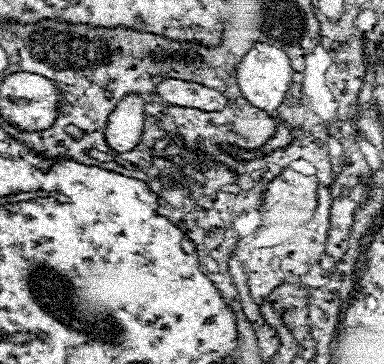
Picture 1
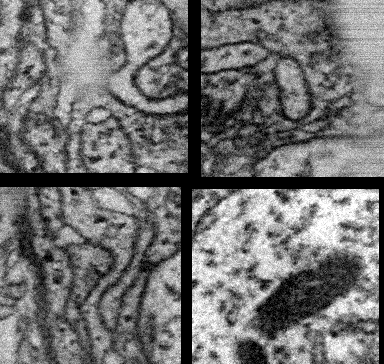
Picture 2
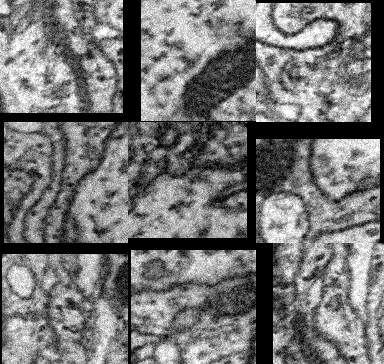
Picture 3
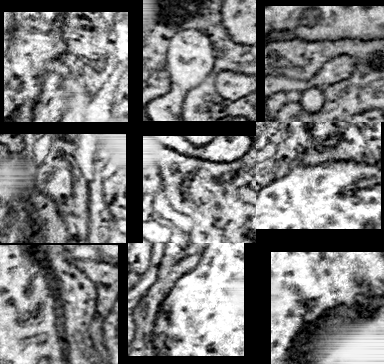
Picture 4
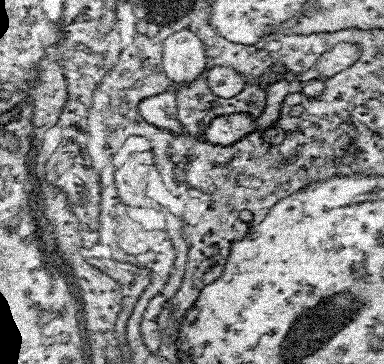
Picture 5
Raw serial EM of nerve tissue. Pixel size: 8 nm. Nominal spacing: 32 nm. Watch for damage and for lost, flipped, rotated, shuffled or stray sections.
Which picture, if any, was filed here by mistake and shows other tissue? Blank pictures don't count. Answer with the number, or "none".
none

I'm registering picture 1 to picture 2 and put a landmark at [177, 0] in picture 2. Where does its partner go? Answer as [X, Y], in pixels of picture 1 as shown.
[234, 45]

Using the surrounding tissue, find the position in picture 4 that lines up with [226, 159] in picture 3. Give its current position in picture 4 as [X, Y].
[362, 151]

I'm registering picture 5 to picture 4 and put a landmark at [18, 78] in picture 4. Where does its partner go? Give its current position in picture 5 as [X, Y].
[23, 69]

